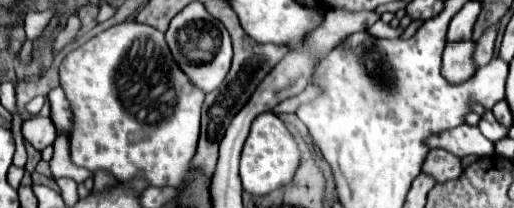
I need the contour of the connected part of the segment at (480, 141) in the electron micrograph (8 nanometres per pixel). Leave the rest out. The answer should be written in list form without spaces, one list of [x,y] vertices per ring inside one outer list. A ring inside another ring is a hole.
[[[461,124],[449,132],[429,138],[429,148],[443,148],[447,152],[453,152],[457,158],[469,154],[477,154],[477,156],[495,154],[495,144],[487,140],[477,126],[469,126],[469,124]]]

